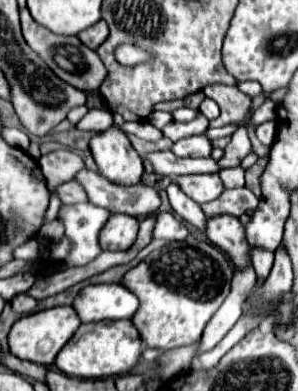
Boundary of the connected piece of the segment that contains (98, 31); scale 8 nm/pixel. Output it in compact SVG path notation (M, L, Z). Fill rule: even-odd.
M100 20L98 24L90 26L88 30L82 30L82 32L78 34L78 38L80 38L82 44L86 44L88 48L96 50L96 48L98 48L106 38L108 38L108 26L106 26L104 20Z

